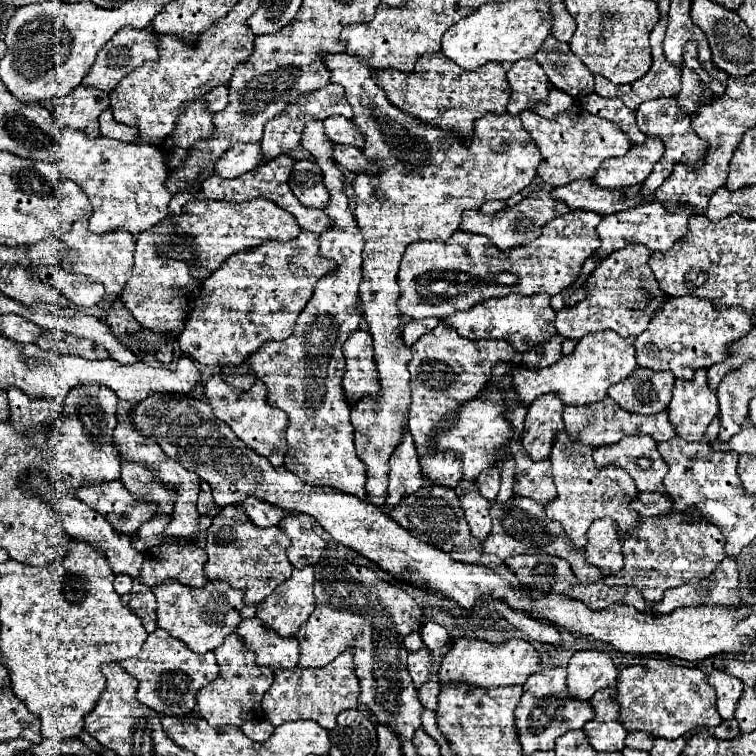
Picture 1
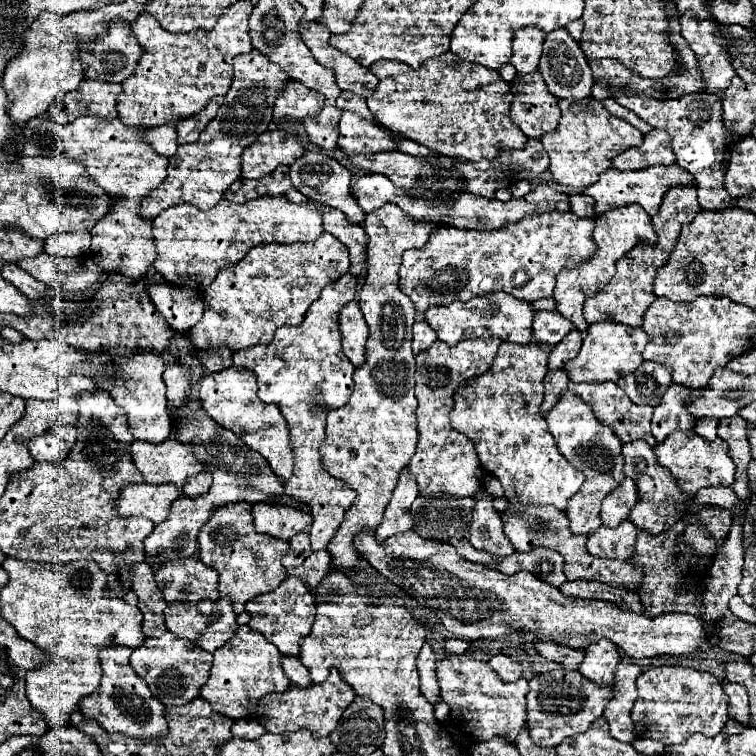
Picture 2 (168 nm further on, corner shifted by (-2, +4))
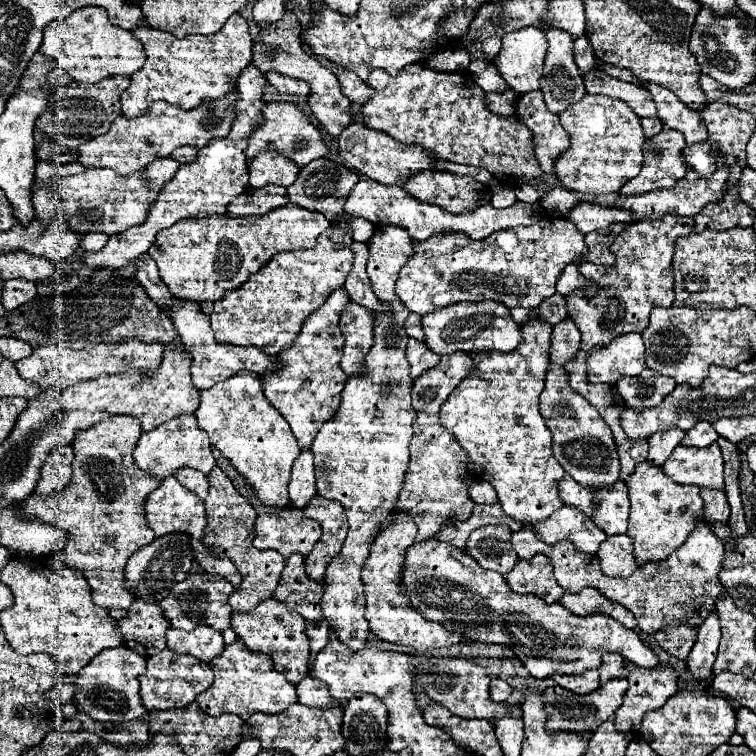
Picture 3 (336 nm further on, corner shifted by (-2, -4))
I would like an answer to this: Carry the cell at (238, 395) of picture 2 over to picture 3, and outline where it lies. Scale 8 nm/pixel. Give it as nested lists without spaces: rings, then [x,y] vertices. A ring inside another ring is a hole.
[[[239,371],[235,377],[201,391],[201,405],[195,411],[197,425],[207,431],[211,445],[215,445],[231,465],[251,483],[259,501],[271,507],[289,505],[287,485],[291,479],[293,461],[299,457],[299,447],[287,421],[277,409],[267,403],[261,383],[251,371]]]

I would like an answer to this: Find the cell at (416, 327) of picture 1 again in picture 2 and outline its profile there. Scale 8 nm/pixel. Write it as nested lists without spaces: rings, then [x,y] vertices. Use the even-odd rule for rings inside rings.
[[[417,321],[413,325],[413,353],[415,355],[425,351],[427,347],[431,347],[435,341],[437,341],[437,335],[435,335],[435,331],[427,323]]]

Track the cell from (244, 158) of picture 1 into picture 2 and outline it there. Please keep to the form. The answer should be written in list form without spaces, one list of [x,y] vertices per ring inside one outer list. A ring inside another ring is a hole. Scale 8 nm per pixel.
[[[269,129],[243,151],[243,177],[259,179],[279,165],[291,165],[305,153],[301,141],[283,129]]]

